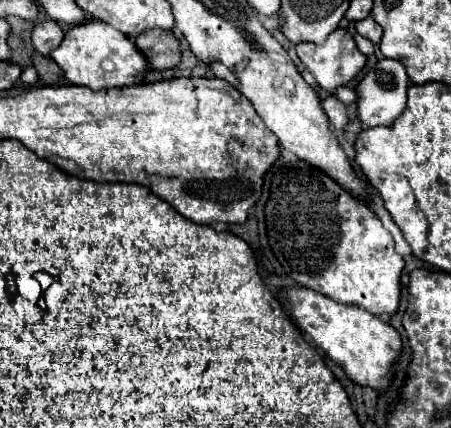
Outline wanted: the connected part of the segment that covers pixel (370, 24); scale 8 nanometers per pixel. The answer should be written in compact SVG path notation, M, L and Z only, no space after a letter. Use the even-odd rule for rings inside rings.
M368 16L368 18L360 20L360 22L356 22L356 30L358 30L360 36L372 40L374 44L378 44L380 38L382 38L382 28L376 24L376 20L374 20L372 16Z

